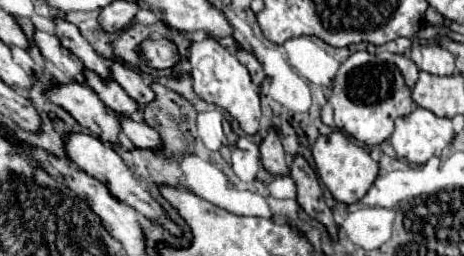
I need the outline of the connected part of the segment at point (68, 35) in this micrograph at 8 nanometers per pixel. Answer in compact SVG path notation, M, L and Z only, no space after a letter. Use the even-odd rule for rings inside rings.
M60 17L52 19L52 23L54 23L54 31L56 31L58 39L62 41L62 45L64 45L66 49L70 49L70 51L84 63L84 67L88 67L90 71L98 73L98 75L104 77L104 79L110 77L108 61L106 61L104 57L100 57L100 55L90 47L90 43L78 33L78 27L76 27L76 25L72 25L72 23L68 23L66 19L60 19Z

